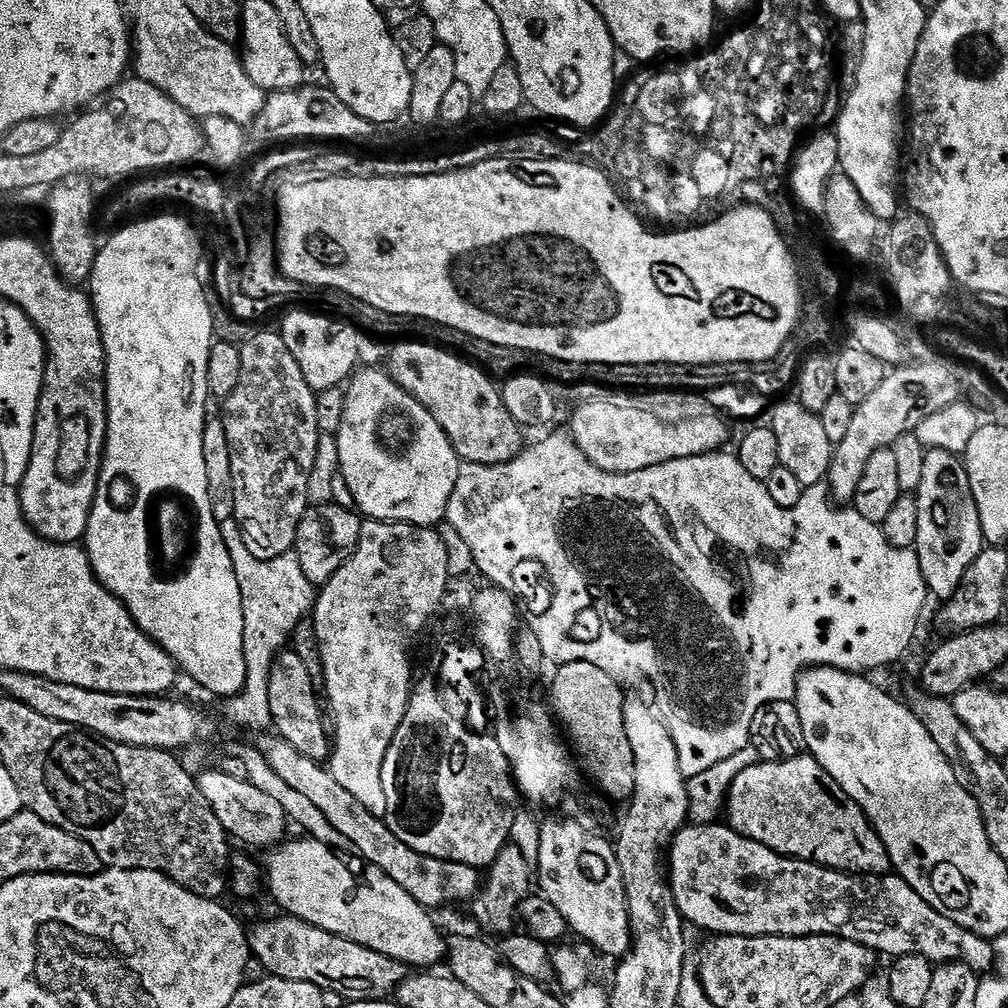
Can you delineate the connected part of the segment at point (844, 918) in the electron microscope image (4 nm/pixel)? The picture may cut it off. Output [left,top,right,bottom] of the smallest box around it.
[666,822,993,974]

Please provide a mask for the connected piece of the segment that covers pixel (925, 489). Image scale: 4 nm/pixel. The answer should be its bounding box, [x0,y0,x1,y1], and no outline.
[914,450,986,597]

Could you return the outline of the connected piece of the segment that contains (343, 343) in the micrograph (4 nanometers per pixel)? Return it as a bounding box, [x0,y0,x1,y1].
[278,312,361,394]

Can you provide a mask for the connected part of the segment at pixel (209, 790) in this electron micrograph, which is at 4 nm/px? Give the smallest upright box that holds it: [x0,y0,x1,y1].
[198,770,290,849]

